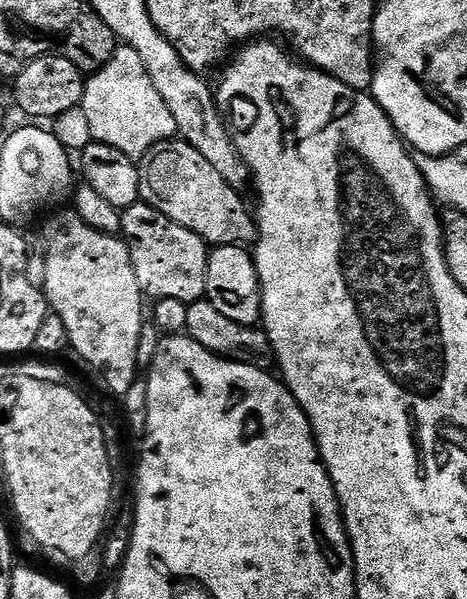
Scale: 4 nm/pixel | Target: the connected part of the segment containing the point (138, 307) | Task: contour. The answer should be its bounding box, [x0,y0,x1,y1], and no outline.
[46,212,144,396]

